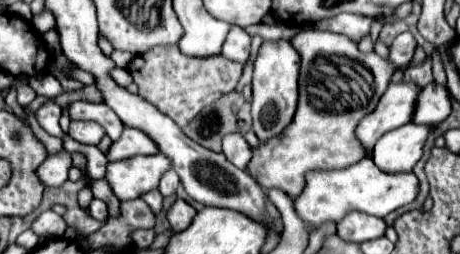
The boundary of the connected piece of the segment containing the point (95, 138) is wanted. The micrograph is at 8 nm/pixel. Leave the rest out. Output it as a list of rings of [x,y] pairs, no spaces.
[[[71,121],[69,125],[69,135],[85,145],[97,145],[101,137],[105,135],[103,127],[95,121]]]

